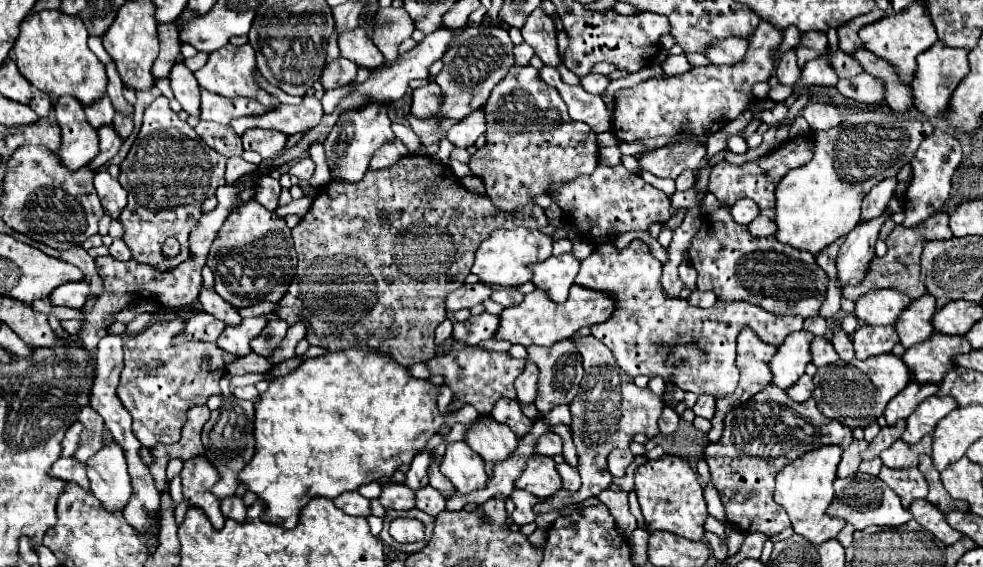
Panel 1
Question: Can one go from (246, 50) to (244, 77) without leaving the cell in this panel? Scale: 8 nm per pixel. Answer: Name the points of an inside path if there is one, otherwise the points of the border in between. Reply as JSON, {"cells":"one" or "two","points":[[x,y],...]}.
{"cells":"one","points":[[244,64]]}

